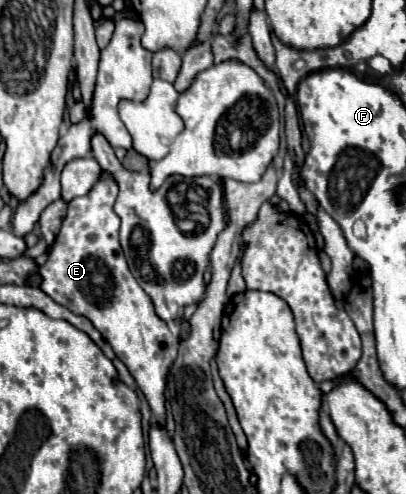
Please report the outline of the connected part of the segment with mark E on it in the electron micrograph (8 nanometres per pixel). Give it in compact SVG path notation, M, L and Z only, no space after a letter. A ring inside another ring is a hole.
M102 172L100 180L86 196L68 202L66 218L62 220L62 228L54 240L56 248L52 246L46 264L40 268L40 288L52 300L66 306L74 314L84 314L90 318L90 322L112 346L116 356L128 366L138 388L144 392L156 420L164 424L166 374L170 364L176 360L180 340L168 330L166 322L160 322L160 318L156 318L148 294L140 290L140 284L128 270L118 240L120 218L112 210L116 196L116 180L108 172Z

